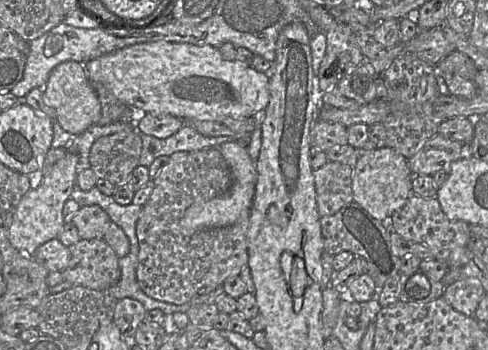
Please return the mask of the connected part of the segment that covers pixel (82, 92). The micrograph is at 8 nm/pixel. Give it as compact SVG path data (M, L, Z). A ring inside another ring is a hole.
M65 61L57 65L50 73L43 87L43 98L46 105L56 113L56 120L63 130L73 136L84 133L101 118L101 104L85 71L84 64L76 61Z

